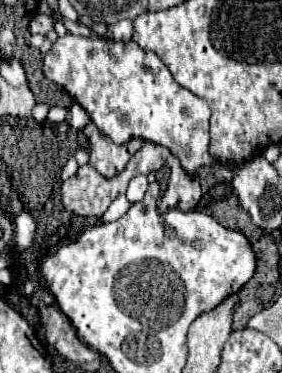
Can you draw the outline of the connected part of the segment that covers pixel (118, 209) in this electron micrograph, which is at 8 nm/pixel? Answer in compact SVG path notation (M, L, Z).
M121 194L117 196L117 200L107 208L107 212L103 214L103 222L113 222L113 220L119 220L127 210L131 208L131 202Z

